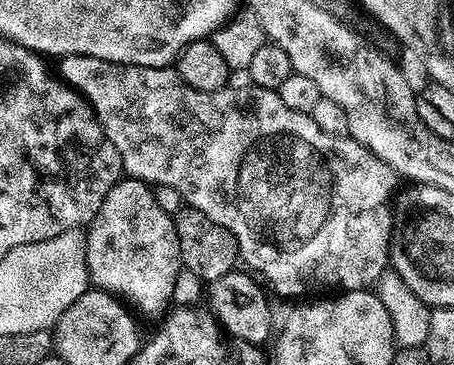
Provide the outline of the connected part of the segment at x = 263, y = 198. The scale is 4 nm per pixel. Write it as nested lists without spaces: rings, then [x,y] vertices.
[[[67,54],[61,59],[57,73],[62,80],[73,86],[94,109],[94,115],[100,120],[108,140],[116,144],[116,152],[120,152],[122,169],[129,177],[139,178],[142,182],[176,188],[180,192],[185,205],[196,208],[208,216],[208,220],[216,220],[232,236],[238,245],[238,252],[243,263],[251,266],[249,269],[255,275],[263,274],[282,294],[302,294],[305,290],[326,290],[322,292],[345,292],[347,290],[365,290],[377,283],[378,277],[388,268],[390,261],[390,236],[394,229],[394,212],[392,199],[395,197],[394,169],[384,160],[380,160],[368,148],[364,148],[356,139],[341,134],[329,134],[311,120],[309,114],[292,112],[292,108],[284,105],[284,100],[276,90],[249,86],[248,88],[232,88],[227,85],[224,90],[216,92],[200,92],[184,80],[180,80],[177,69],[161,66],[122,66],[119,62],[100,60],[96,56],[83,54]]]

